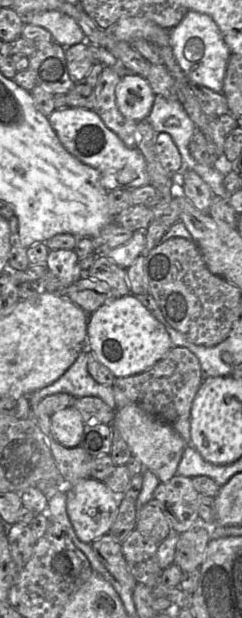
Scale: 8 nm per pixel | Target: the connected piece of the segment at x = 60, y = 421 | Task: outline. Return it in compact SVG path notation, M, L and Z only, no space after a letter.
M68 406L55 412L51 418L51 428L55 439L65 447L80 445L85 422L74 406Z

